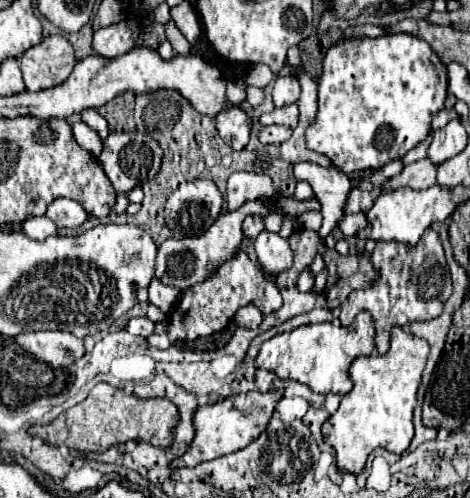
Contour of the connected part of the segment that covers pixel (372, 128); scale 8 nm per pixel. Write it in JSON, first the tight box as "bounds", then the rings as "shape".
{"bounds":[306,33,446,173],"shape":[[[386,33],[374,39],[340,39],[324,57],[324,73],[318,79],[318,115],[306,131],[306,143],[310,149],[324,153],[344,173],[380,169],[424,141],[432,117],[444,109],[446,87],[446,65],[424,39],[408,33]]]}

